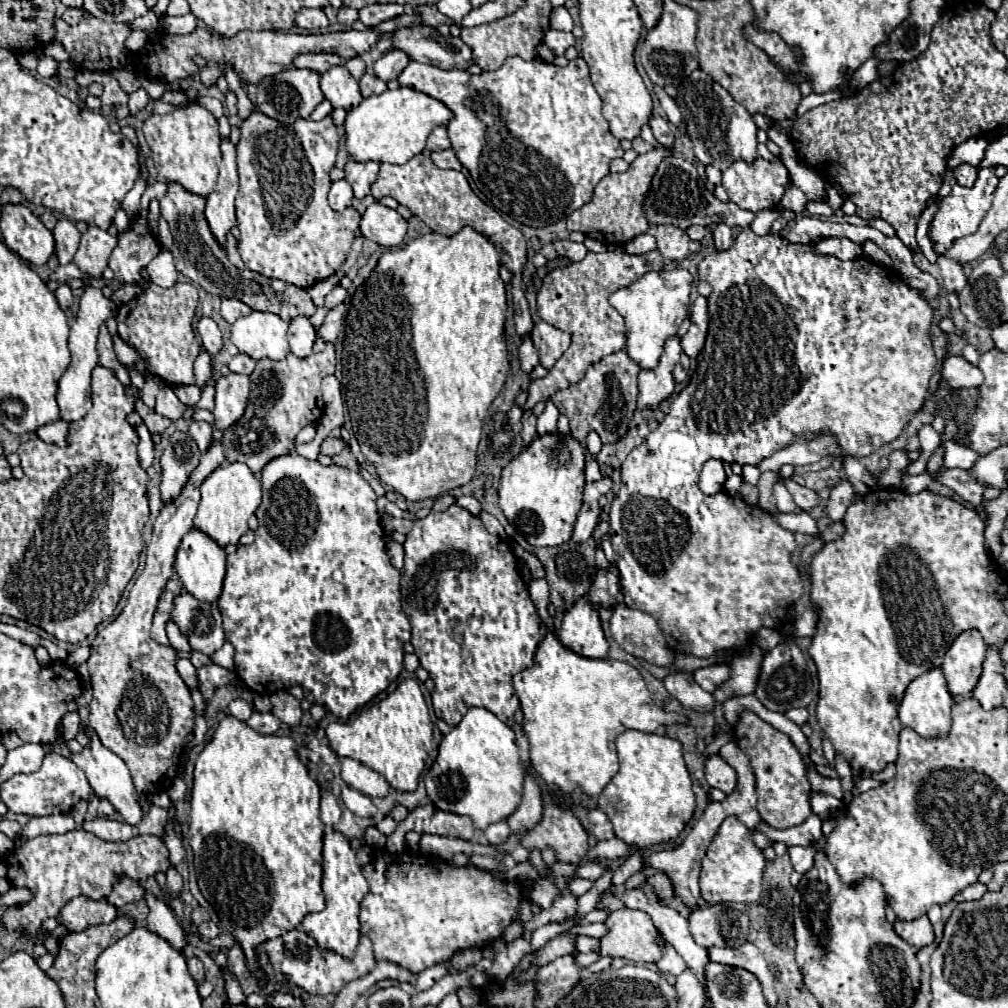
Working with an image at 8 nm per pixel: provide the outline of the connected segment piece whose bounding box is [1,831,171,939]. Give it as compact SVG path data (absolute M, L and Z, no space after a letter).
M69 831L65 835L37 835L27 839L21 847L5 855L7 879L13 887L25 887L33 891L33 899L9 907L3 913L1 925L7 931L19 931L25 937L39 937L43 933L41 923L49 917L57 917L59 911L79 895L91 901L105 899L115 885L115 879L129 877L133 881L147 881L155 873L167 873L169 853L161 837L137 835L129 841L113 843L103 841L87 831Z

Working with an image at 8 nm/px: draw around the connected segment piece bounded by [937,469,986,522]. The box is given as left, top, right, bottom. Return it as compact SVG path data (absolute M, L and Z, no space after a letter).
M945 469L945 473L941 473L937 481L947 485L949 489L953 489L961 499L971 501L979 509L978 514L985 522L985 513L981 509L983 485L979 481L975 481L975 477L967 469Z

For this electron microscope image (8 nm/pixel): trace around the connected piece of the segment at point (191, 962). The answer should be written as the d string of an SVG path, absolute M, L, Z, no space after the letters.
M191 957L191 959L187 959L187 965L189 965L191 977L199 983L203 979L203 961L199 957Z

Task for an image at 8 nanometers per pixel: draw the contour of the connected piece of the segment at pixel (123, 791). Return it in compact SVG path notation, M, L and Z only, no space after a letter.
M89 731L87 735L91 737L91 745L85 747L79 755L71 755L69 759L71 759L77 767L81 767L81 769L85 771L85 775L87 775L87 779L89 779L89 785L91 785L91 789L95 791L97 797L107 799L107 801L123 815L123 819L125 819L129 825L139 825L139 823L145 819L145 815L147 815L149 811L141 805L141 797L137 797L137 789L135 789L135 785L133 785L133 779L131 779L131 773L129 773L129 769L127 769L127 765L125 765L113 751L109 751L107 747L101 745L101 741L97 739L95 731Z

